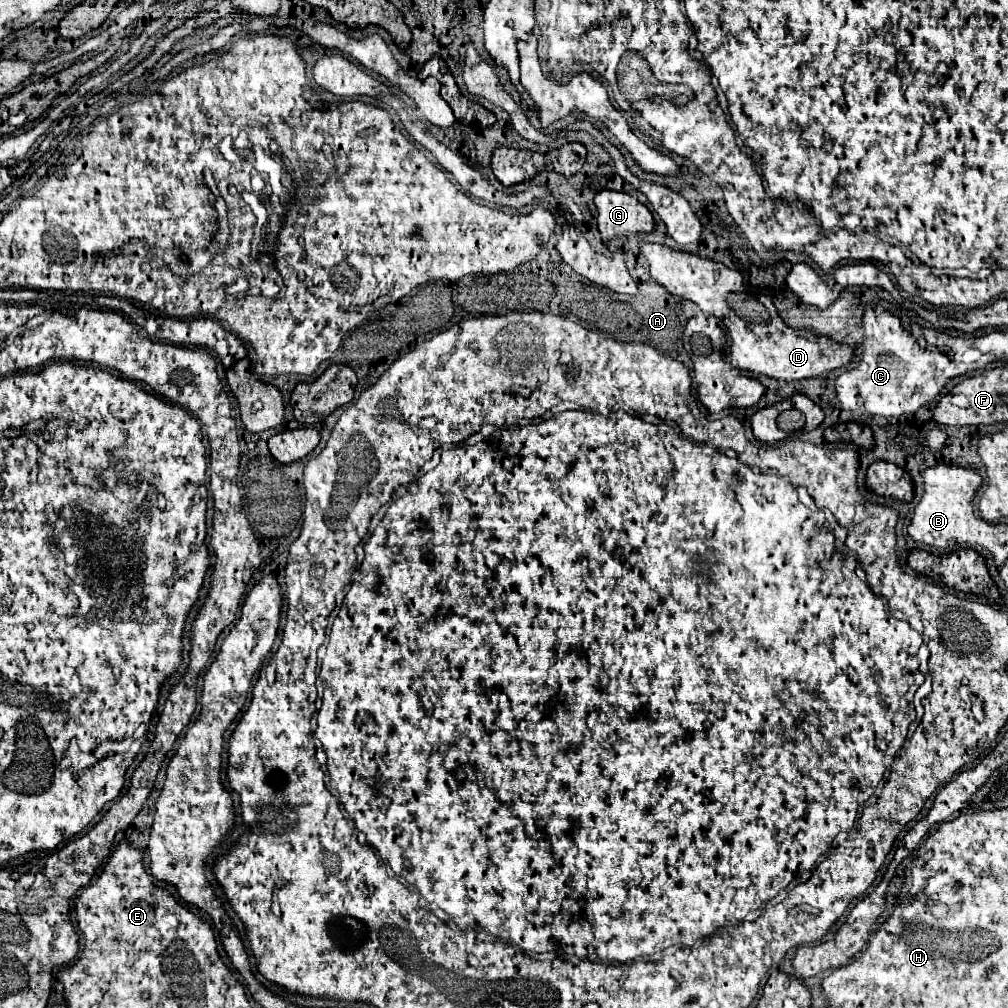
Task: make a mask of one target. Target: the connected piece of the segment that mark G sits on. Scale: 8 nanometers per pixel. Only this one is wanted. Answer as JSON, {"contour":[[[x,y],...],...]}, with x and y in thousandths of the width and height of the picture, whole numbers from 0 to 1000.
{"contour":[[[597,188],[589,200],[593,206],[593,228],[599,240],[651,228],[647,210],[625,192]]]}

